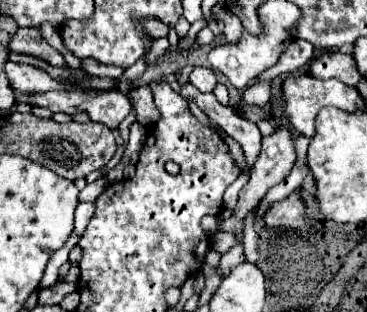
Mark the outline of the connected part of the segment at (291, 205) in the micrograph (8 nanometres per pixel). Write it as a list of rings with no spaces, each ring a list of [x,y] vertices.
[[[298,192],[284,198],[284,202],[272,204],[264,214],[264,220],[270,228],[310,228],[310,222],[304,216],[304,202]]]

